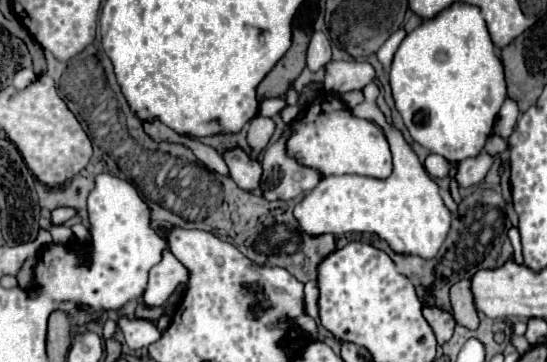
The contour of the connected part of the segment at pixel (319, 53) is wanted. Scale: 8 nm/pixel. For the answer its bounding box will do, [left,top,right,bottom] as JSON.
[308,32,332,72]

